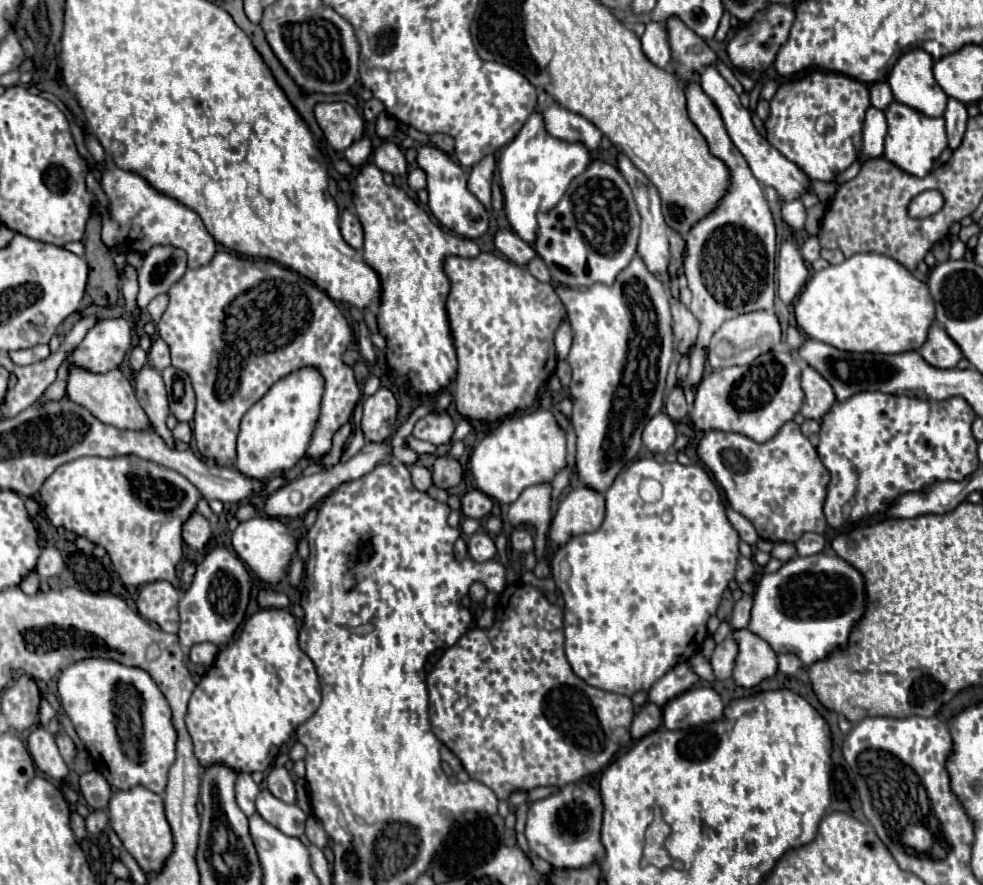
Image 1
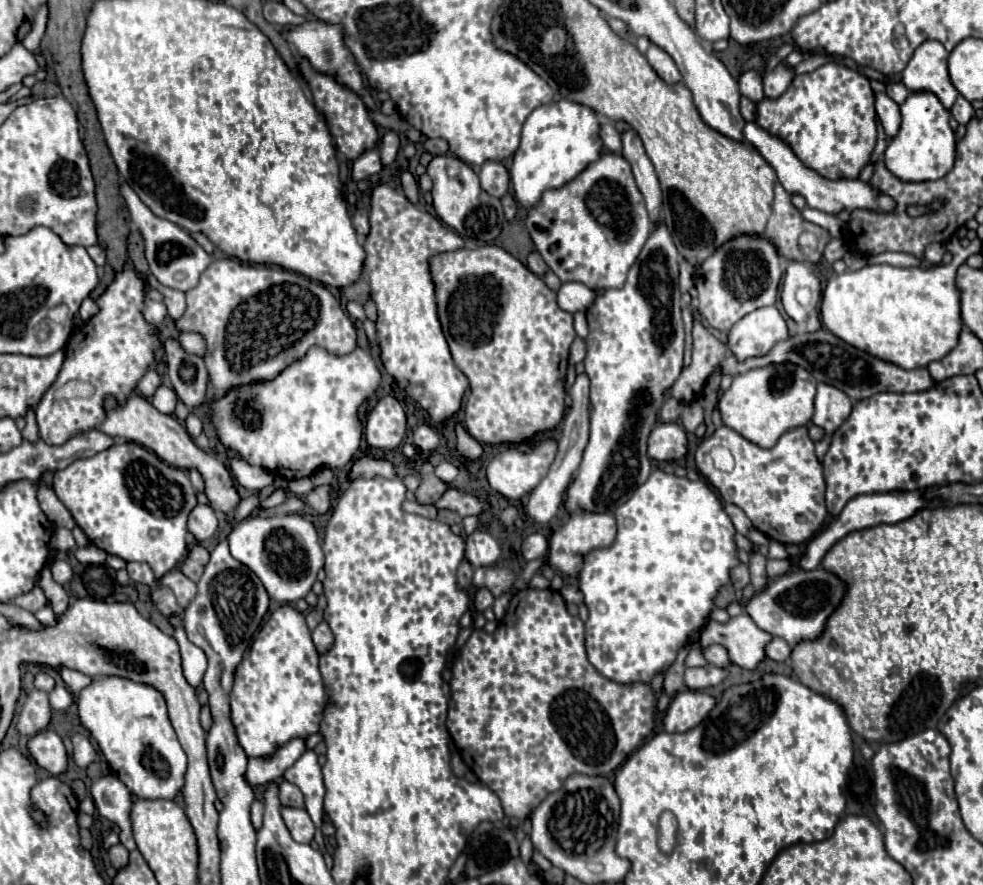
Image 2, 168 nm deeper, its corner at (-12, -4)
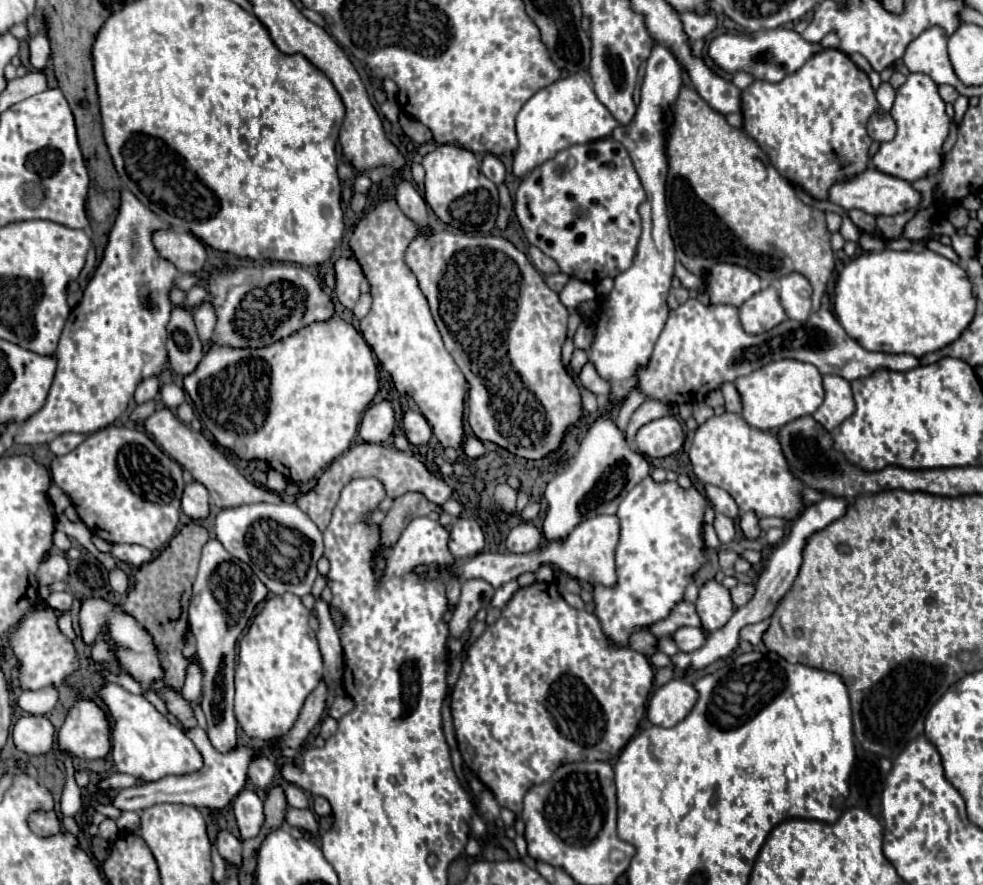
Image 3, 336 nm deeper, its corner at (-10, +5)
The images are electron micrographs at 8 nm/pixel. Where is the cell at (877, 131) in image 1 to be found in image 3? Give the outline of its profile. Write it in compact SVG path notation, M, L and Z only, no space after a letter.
M881 83L881 87L877 89L877 101L883 111L891 111L895 101L895 89L889 83Z

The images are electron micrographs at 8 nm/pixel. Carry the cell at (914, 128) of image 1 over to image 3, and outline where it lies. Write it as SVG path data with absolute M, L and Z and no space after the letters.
M909 73L905 85L897 89L891 117L897 123L897 135L889 143L881 143L873 165L893 177L915 181L935 175L941 167L941 149L949 133L949 117L945 113L945 101L939 97L939 89L925 73Z

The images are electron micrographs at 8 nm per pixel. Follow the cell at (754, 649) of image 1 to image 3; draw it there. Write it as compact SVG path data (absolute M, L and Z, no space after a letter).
M709 581L699 589L699 599L695 605L701 617L701 625L709 633L721 629L735 613L729 589L725 589L717 581Z

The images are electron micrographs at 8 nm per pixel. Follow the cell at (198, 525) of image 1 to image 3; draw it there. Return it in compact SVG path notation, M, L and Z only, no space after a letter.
M193 481L191 485L185 487L183 499L181 499L181 511L189 515L193 521L205 519L209 515L209 493L201 483Z

